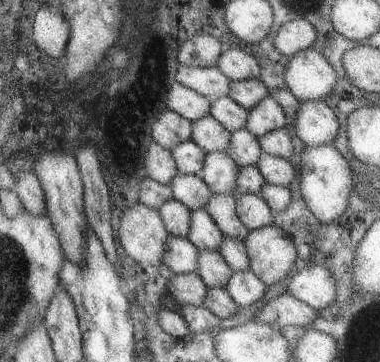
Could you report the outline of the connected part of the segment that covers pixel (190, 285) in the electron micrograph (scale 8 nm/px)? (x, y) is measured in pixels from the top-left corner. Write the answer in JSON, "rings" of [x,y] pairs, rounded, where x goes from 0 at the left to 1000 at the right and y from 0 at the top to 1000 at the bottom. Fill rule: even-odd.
{"rings":[[[495,754],[495,760],[458,760],[442,782],[437,798],[447,815],[474,837],[474,843],[505,843],[505,848],[532,848],[537,826],[547,815],[547,793],[532,782],[521,754]]]}

